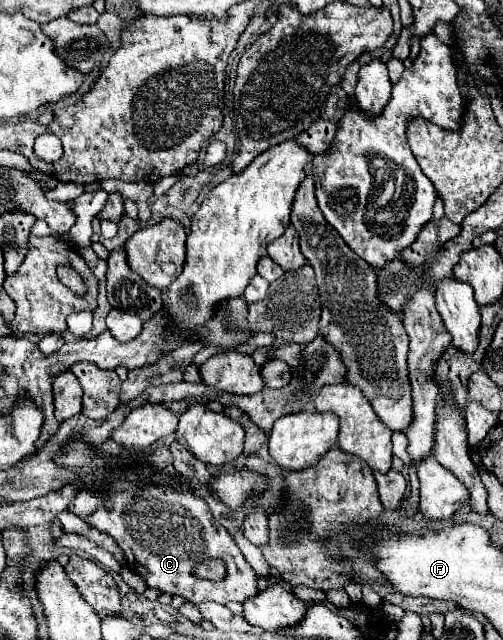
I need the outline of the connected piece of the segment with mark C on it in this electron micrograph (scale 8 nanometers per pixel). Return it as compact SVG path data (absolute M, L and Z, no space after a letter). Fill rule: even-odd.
M170 472L170 478L178 484L178 488L168 486L168 484L152 484L152 482L148 482L148 484L138 484L138 482L128 482L128 480L114 482L112 486L108 486L108 490L104 494L102 510L96 510L94 514L86 516L86 522L104 534L110 534L118 542L118 546L122 548L122 552L126 556L128 568L132 572L136 572L138 576L142 576L150 588L158 588L172 596L174 594L184 596L192 604L202 604L208 600L214 600L218 604L224 604L228 600L244 602L246 598L258 594L260 588L258 588L256 572L244 560L240 548L236 546L236 542L232 540L228 530L212 516L208 504L194 494L194 490L188 486L188 482L182 476L178 480L178 474ZM104 502L110 502L112 508L106 508ZM214 558L218 558L226 564L226 576L222 580L214 582L214 580L204 580L204 578L194 576L194 568L200 562L214 560Z

